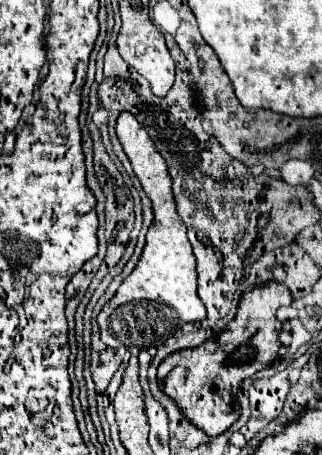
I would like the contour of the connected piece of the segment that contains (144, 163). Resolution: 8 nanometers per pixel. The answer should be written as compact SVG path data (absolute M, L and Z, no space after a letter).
M120 113L116 133L134 167L136 177L152 199L154 221L148 229L140 261L136 263L134 271L124 279L118 293L104 305L102 313L98 315L100 339L114 349L150 349L160 347L168 337L172 337L172 331L164 331L162 327L158 327L160 315L166 315L162 317L164 323L172 323L172 327L182 327L184 323L202 321L206 317L206 307L198 297L196 259L192 253L192 245L186 237L186 225L176 211L176 201L172 195L172 177L168 177L164 157L156 151L152 139L148 137L148 131L136 121L132 113Z

